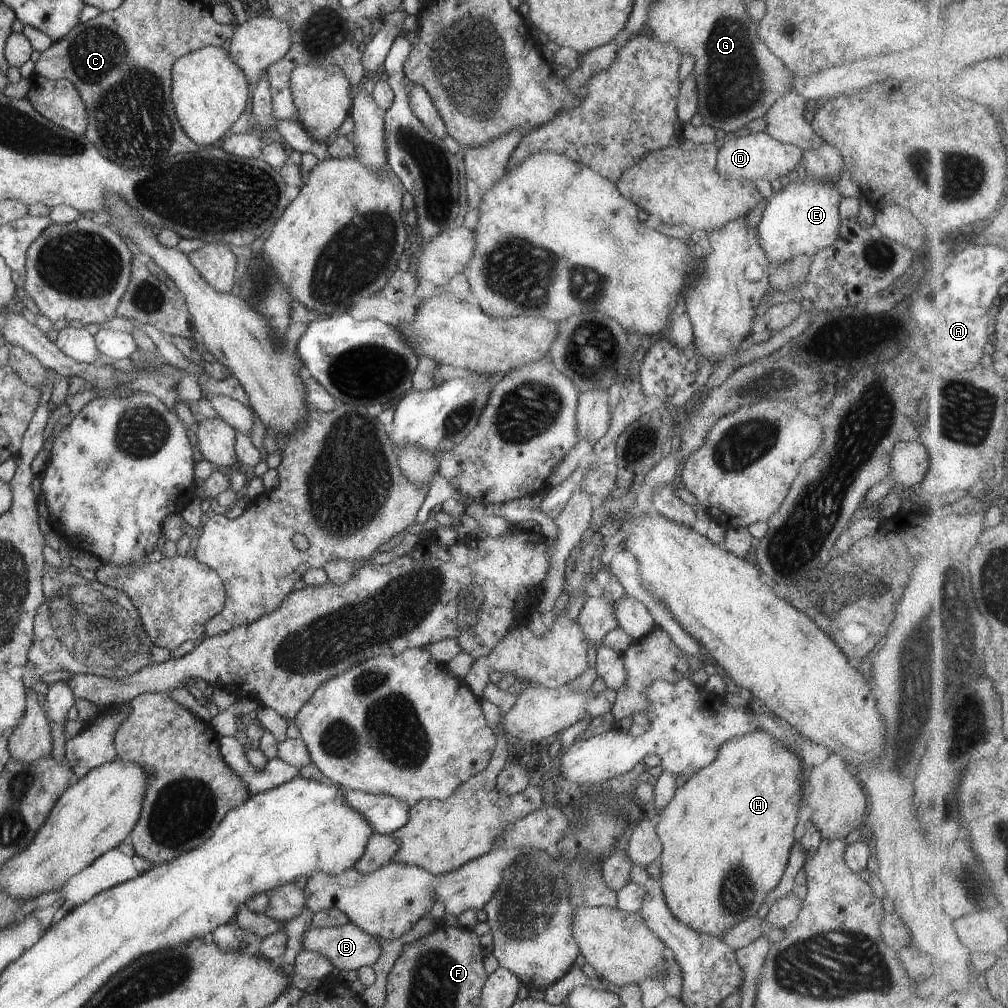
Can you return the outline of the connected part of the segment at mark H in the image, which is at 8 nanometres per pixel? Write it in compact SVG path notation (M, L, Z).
M759 729L723 741L722 746L716 752L716 757L709 764L691 774L682 785L676 787L675 794L671 797L670 802L661 810L661 814L655 818L654 829L662 848L657 858L660 866L658 882L662 888L665 904L680 923L685 924L691 930L718 938L725 929L733 926L736 922L756 914L764 898L775 888L775 885L782 877L790 848L795 843L793 830L797 824L799 802L801 798L803 800L802 786L799 785L801 764L802 762L791 749L788 749L767 731Z

